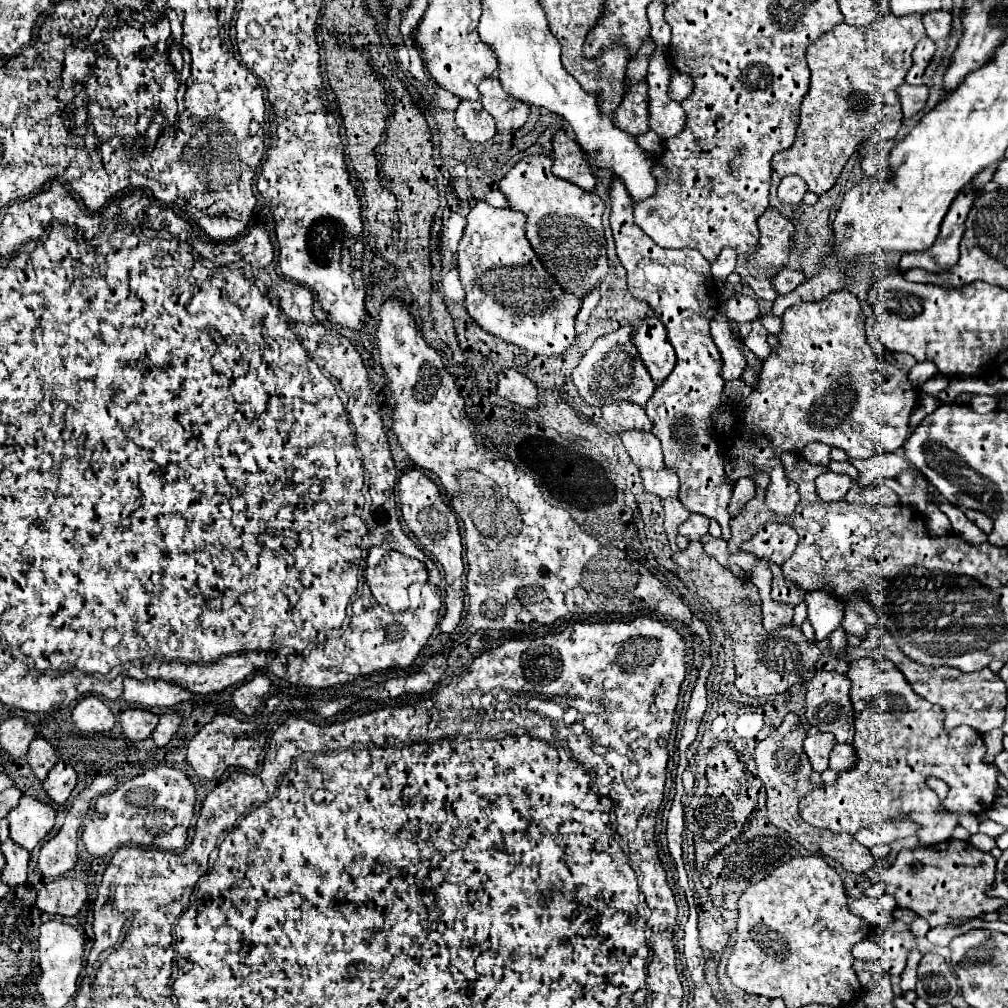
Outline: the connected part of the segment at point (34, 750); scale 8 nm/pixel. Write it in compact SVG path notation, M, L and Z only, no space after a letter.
M35 738L29 746L29 752L27 752L27 762L33 770L33 774L39 778L39 780L45 780L47 778L47 772L57 764L57 756L51 748L51 744L45 740L45 738Z

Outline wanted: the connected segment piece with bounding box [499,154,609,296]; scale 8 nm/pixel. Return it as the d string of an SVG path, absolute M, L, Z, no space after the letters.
M543 154L521 158L499 180L499 190L507 198L511 210L519 210L527 216L527 240L533 252L537 252L541 264L545 264L547 272L553 274L553 266L569 266L569 282L559 282L563 292L587 296L599 286L603 276L609 272L609 260L601 224L605 204L595 192L581 190L571 182L555 178L551 174L551 156Z

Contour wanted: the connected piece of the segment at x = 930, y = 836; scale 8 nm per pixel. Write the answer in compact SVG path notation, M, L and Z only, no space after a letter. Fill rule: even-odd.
M859 658L849 664L847 672L851 680L851 702L855 708L855 738L853 746L857 750L857 766L855 770L841 772L833 784L823 784L813 792L807 792L799 800L801 818L817 828L825 828L831 832L847 832L855 834L861 828L867 828L877 822L879 816L909 816L921 828L917 832L919 842L925 846L939 844L949 840L955 826L959 826L961 814L983 814L997 798L997 776L999 768L995 764L983 762L987 754L987 746L983 736L977 734L975 728L959 726L953 732L943 730L943 710L925 698L917 696L907 682L907 678L895 668L889 660L873 660ZM917 710L917 722L911 722L909 712ZM929 776L941 778L949 784L951 792L945 800L939 800L937 794L925 784Z

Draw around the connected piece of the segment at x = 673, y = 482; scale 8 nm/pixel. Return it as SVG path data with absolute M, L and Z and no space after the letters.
M641 470L641 478L645 484L645 490L659 496L659 498L677 498L677 488L679 488L679 480L677 474L673 470Z

